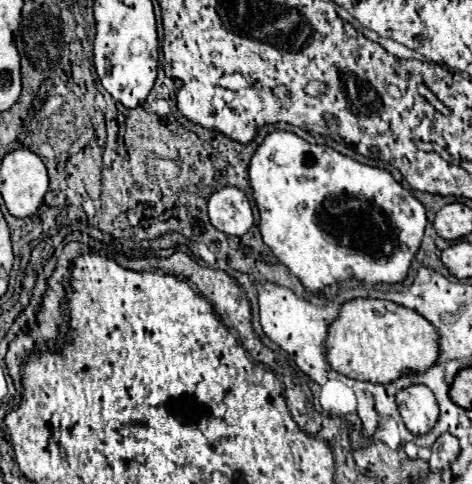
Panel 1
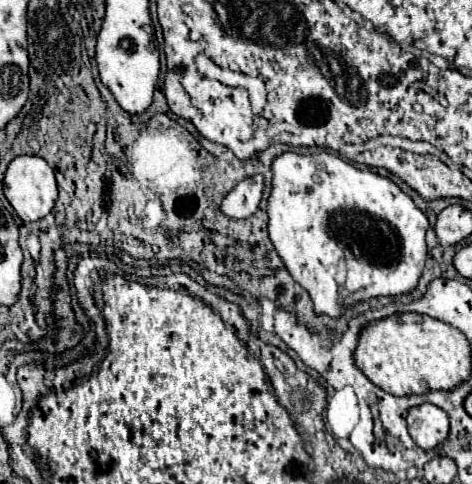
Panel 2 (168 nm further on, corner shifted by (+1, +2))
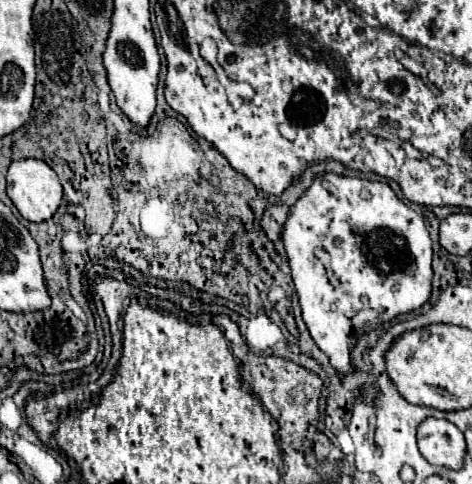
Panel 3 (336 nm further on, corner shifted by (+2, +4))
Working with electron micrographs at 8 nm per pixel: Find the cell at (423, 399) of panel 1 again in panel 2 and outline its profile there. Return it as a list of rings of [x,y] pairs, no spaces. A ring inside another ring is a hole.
[[[423,403],[419,407],[409,409],[407,423],[411,439],[425,451],[431,451],[441,445],[449,433],[447,413],[431,403]]]

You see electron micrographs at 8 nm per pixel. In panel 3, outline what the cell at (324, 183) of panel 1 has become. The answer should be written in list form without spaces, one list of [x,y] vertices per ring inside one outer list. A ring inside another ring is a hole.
[[[324,171],[322,177],[314,177],[312,179],[312,185],[290,207],[288,219],[286,219],[284,227],[282,227],[282,241],[284,241],[284,249],[286,249],[286,255],[288,255],[290,269],[292,269],[292,279],[294,279],[294,285],[296,285],[296,293],[300,297],[302,317],[306,321],[306,327],[308,327],[312,339],[316,341],[316,345],[330,357],[332,367],[340,375],[346,375],[352,369],[350,357],[348,357],[348,351],[352,347],[352,323],[350,323],[350,317],[356,311],[360,311],[360,309],[382,309],[382,315],[386,319],[392,319],[392,317],[396,317],[400,313],[408,313],[408,311],[414,311],[414,309],[422,307],[428,301],[428,297],[430,297],[432,243],[430,243],[430,237],[428,237],[428,229],[424,225],[424,219],[414,209],[410,209],[402,199],[398,199],[388,183],[368,181],[368,179],[360,179],[360,177],[352,177],[352,175],[338,175],[338,173],[332,173],[332,171]]]

